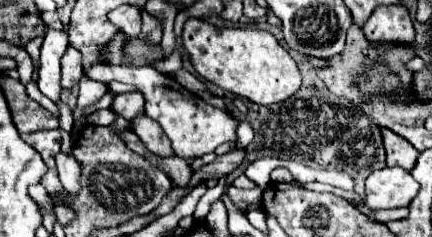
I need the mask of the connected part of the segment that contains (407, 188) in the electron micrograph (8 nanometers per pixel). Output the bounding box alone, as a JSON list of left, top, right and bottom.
[366,168,416,208]

